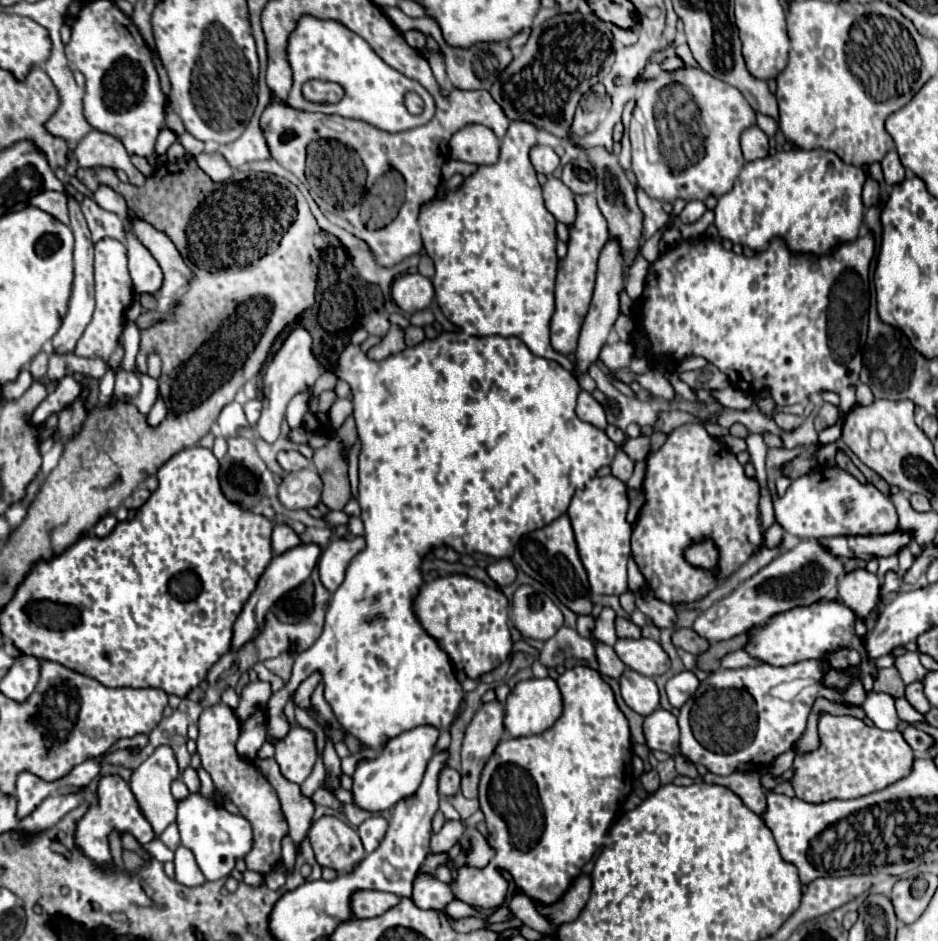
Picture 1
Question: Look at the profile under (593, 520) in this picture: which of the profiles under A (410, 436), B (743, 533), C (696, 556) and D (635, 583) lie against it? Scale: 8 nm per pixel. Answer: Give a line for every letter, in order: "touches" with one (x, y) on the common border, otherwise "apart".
A: touches (575, 492)
B: touches (629, 542)
C: apart
D: touches (627, 573)

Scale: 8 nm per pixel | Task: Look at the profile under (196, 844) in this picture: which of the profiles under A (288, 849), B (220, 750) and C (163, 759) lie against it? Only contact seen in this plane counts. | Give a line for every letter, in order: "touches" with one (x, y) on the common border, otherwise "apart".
A: apart
B: touches (252, 833)
C: touches (176, 811)

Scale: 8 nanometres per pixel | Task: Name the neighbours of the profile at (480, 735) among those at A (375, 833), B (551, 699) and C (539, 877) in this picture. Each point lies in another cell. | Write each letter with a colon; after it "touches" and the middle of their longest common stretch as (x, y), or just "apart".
A: apart
B: touches (502, 719)
C: touches (484, 767)

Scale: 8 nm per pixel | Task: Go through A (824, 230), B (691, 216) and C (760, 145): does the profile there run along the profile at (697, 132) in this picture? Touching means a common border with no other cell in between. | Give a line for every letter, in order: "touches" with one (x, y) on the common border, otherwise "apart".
A: touches (733, 182)
B: touches (696, 199)
C: touches (740, 143)

